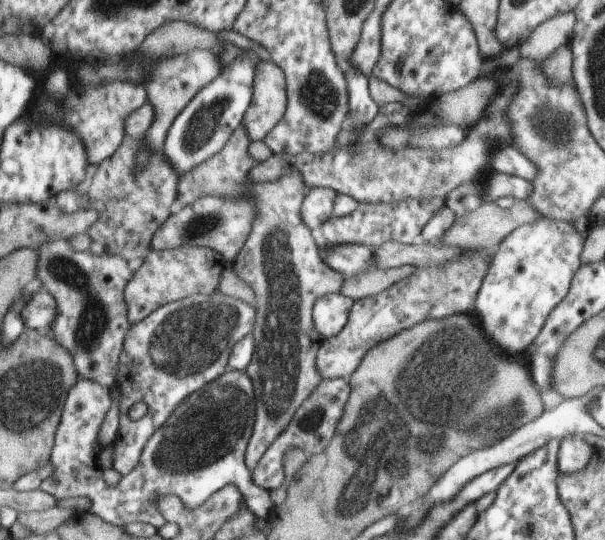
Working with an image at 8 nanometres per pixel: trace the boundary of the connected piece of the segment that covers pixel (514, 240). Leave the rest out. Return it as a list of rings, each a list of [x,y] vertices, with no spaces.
[[[541,217],[514,229],[498,245],[490,271],[479,289],[476,312],[483,327],[507,353],[526,353],[546,325],[554,308],[566,299],[582,265],[585,239],[573,223]]]

